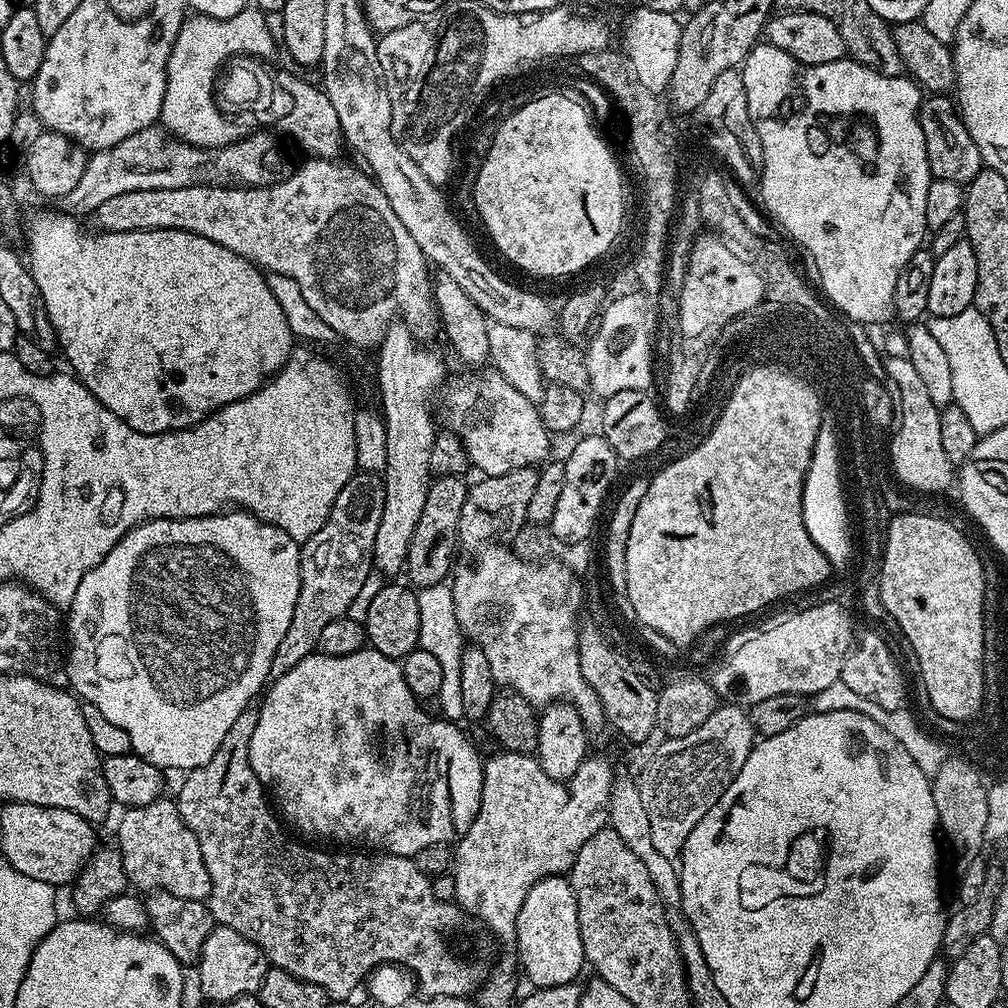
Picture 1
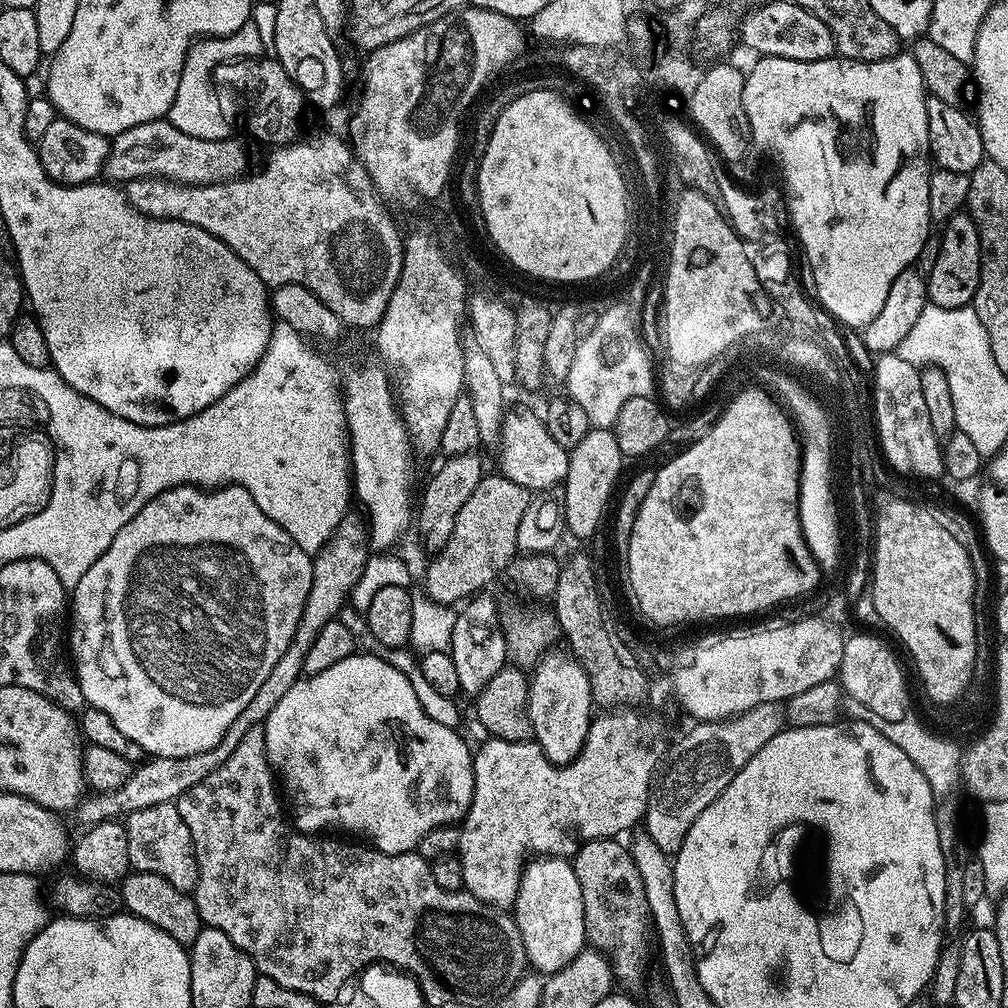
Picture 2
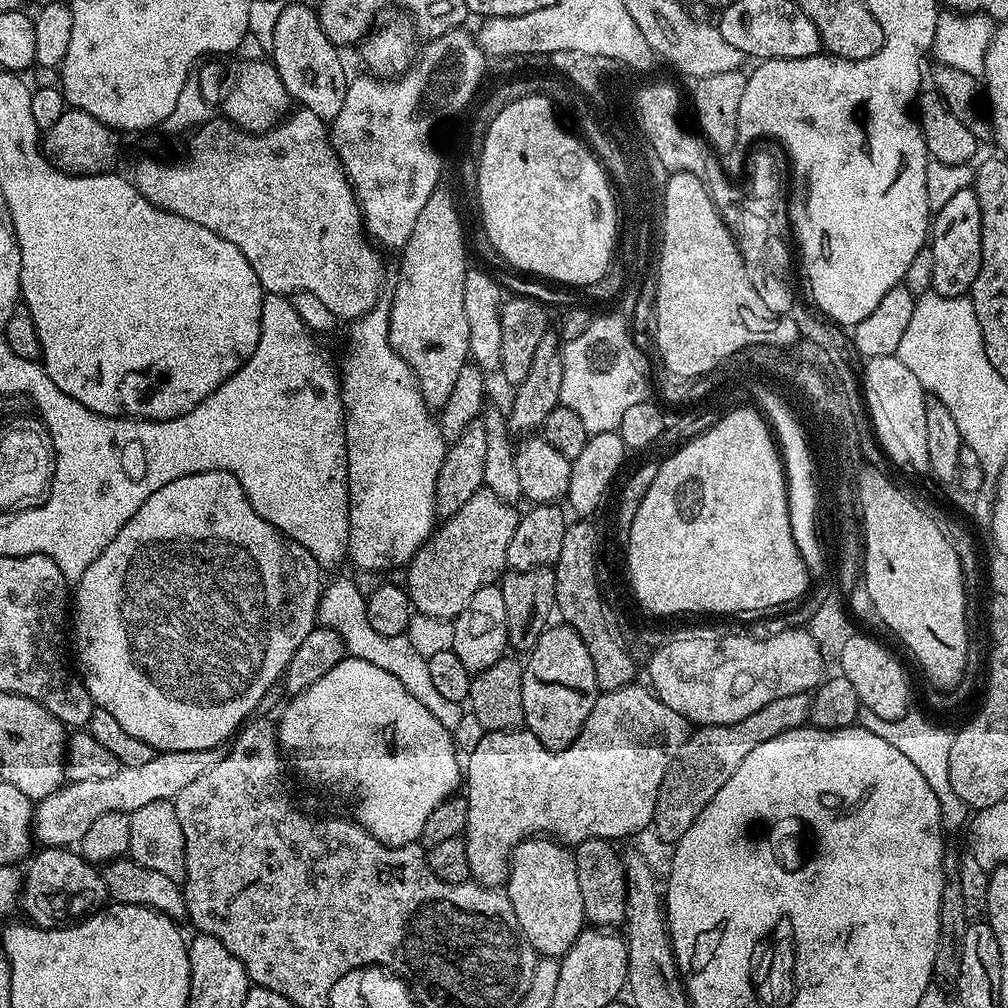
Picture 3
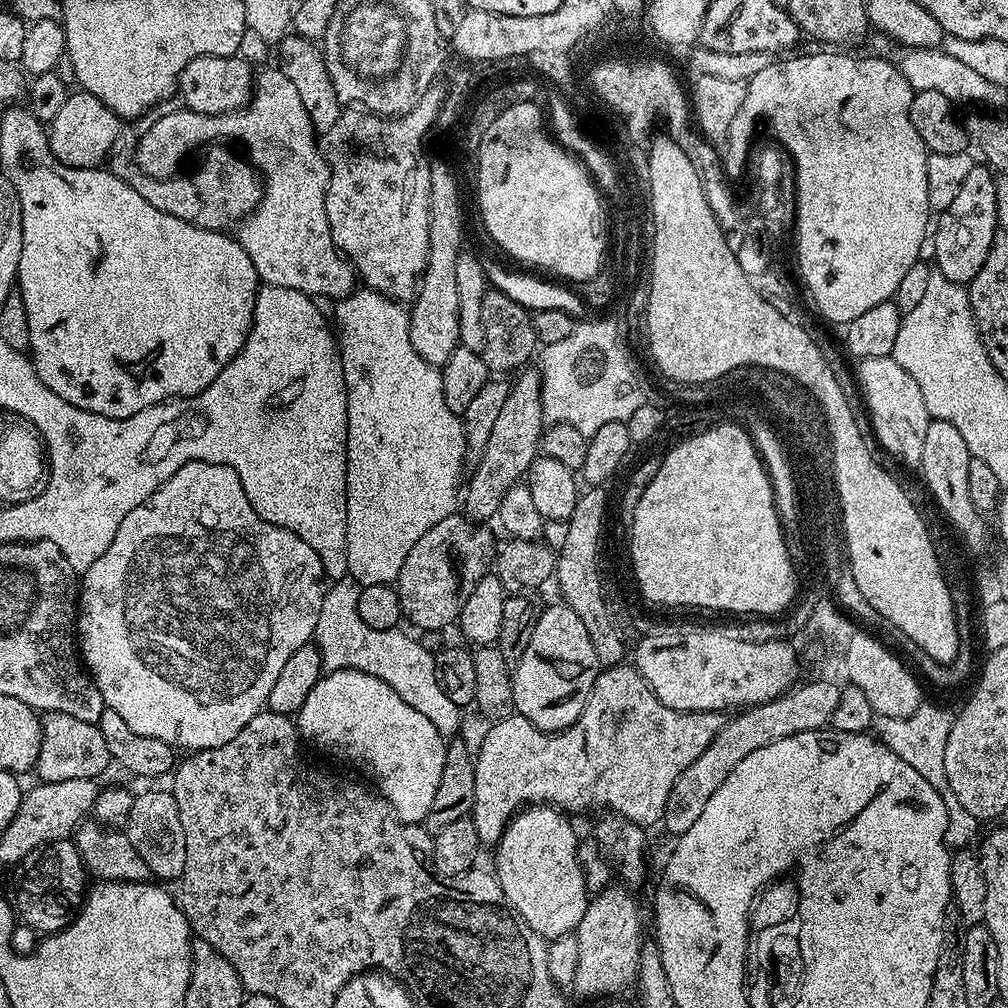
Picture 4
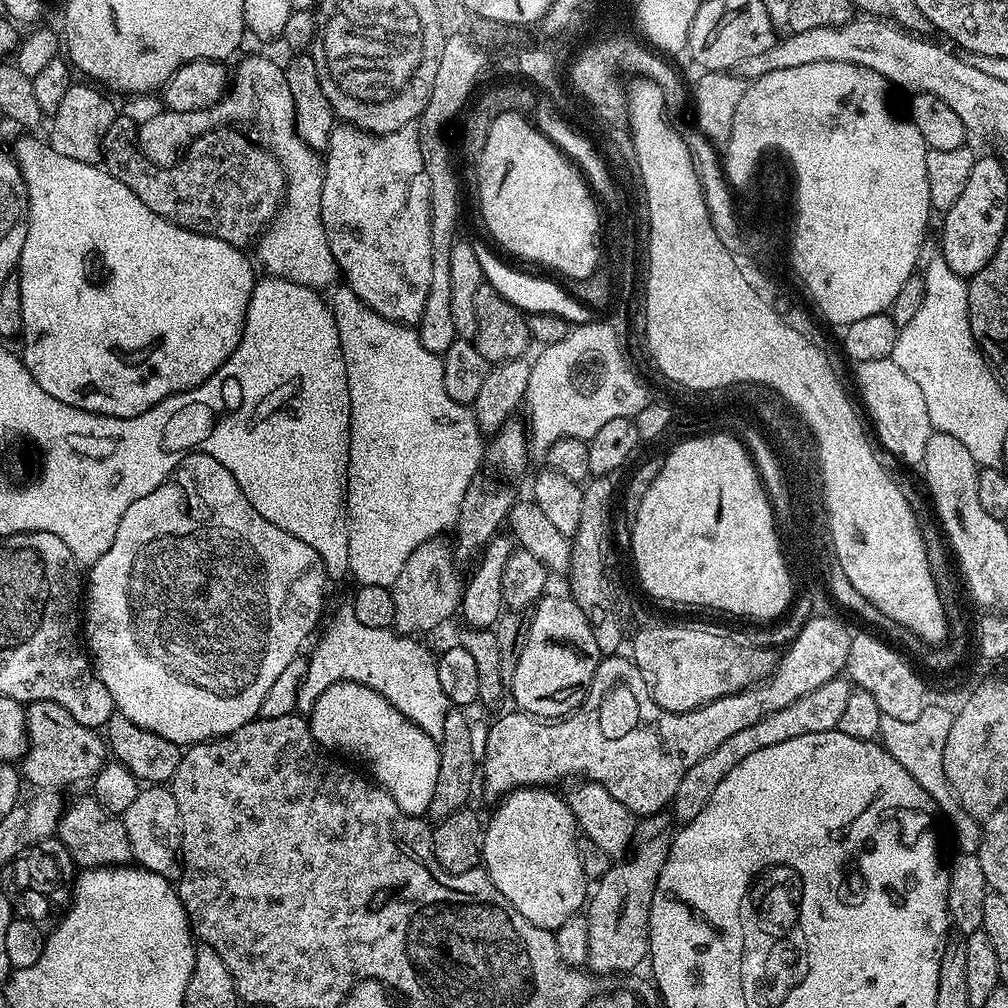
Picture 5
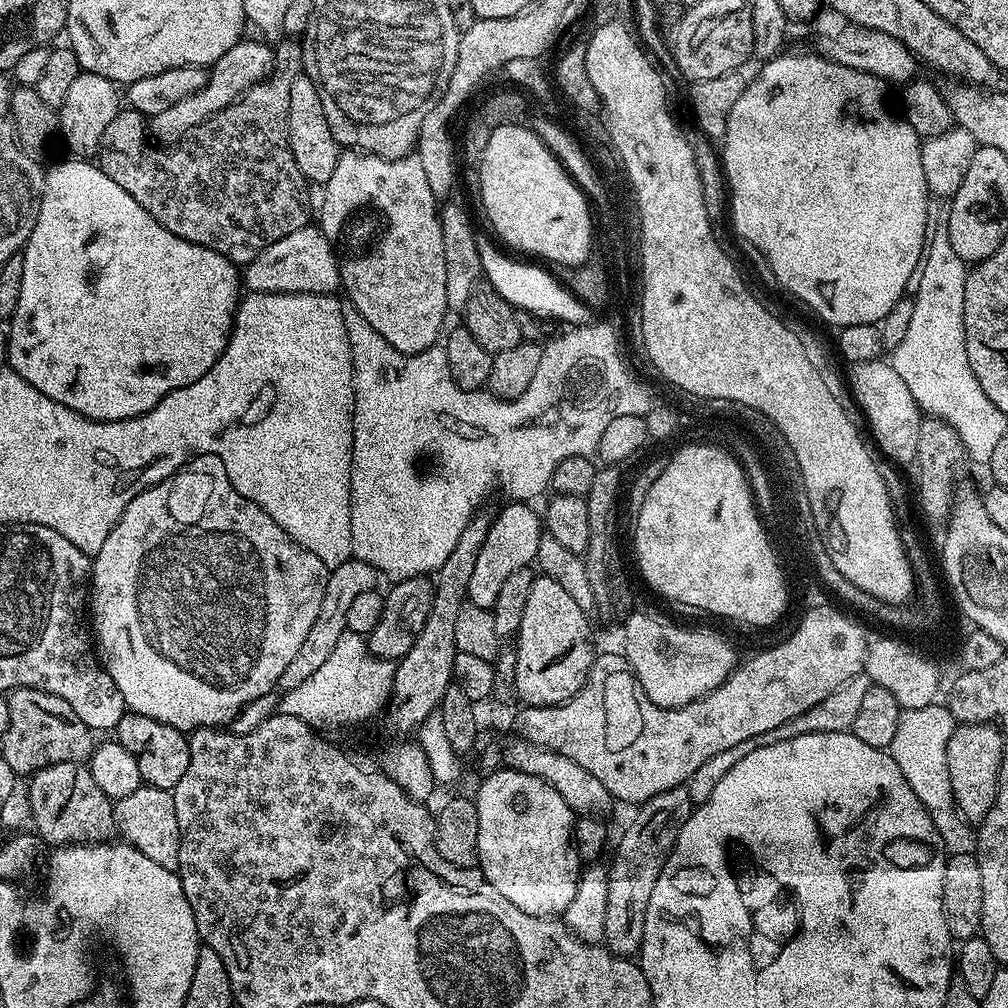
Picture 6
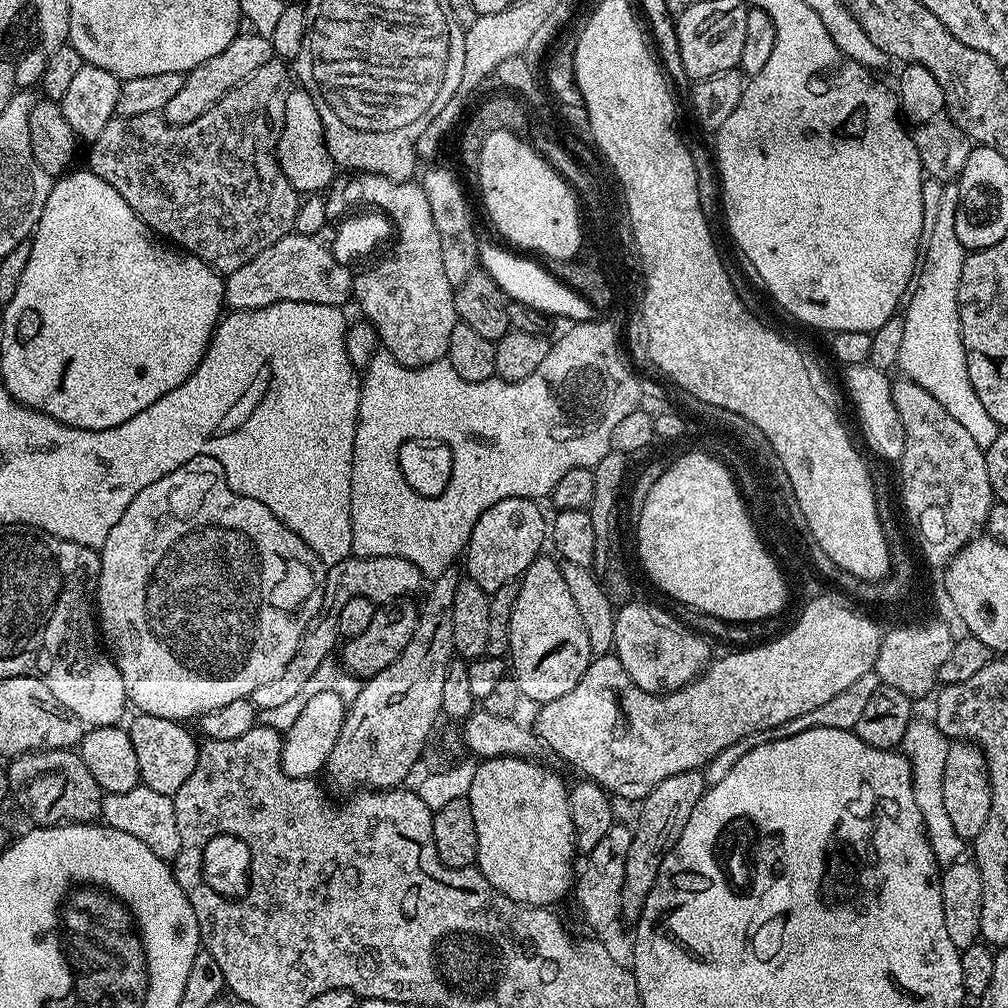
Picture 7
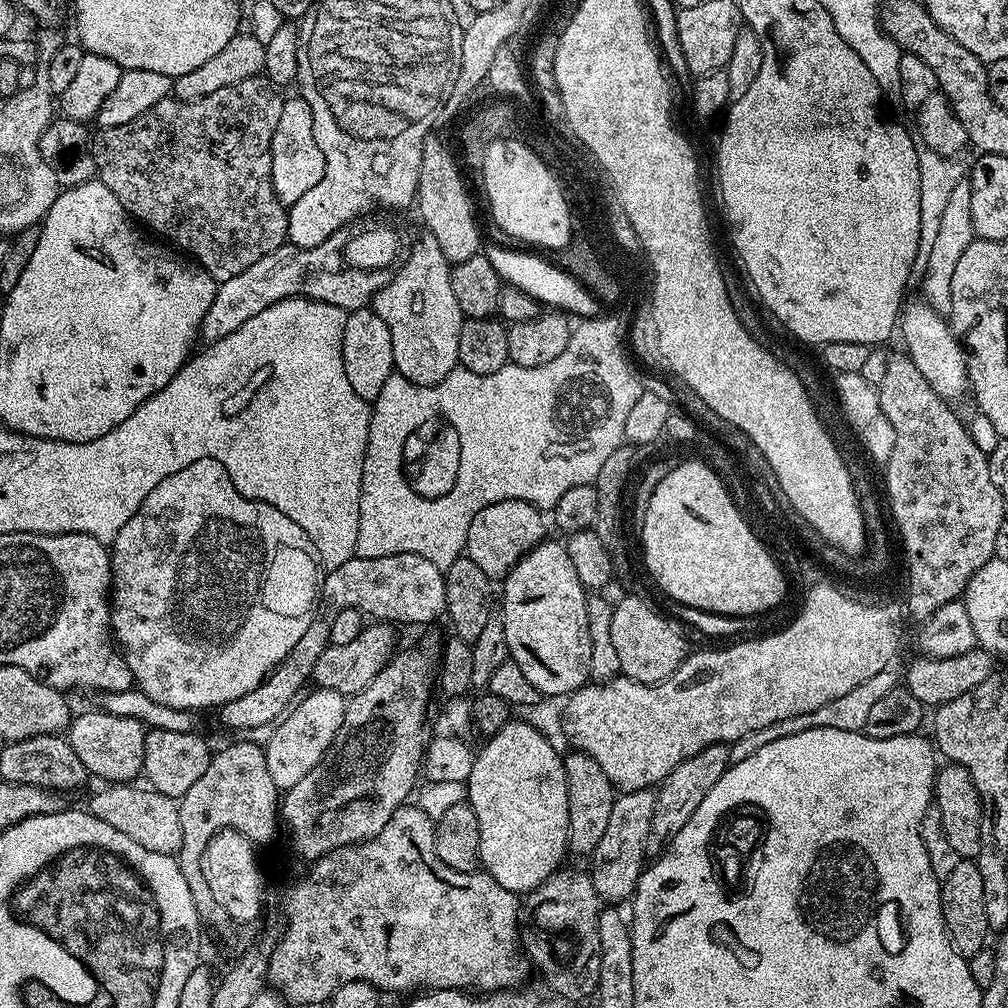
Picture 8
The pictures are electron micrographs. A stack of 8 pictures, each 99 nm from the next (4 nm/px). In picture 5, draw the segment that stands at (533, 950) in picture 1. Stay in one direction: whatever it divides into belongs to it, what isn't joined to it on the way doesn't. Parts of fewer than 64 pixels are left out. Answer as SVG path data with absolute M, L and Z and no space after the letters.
M544 786L517 788L499 801L496 813L486 820L484 830L483 867L492 879L492 885L534 926L555 930L566 918L577 915L586 904L586 877L582 870L580 852L576 848L578 829L574 814L563 795L555 796Z

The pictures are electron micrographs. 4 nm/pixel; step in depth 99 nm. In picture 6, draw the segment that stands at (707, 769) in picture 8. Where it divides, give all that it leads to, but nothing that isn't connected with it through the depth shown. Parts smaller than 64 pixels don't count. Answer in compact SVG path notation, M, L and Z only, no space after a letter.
M687 787L671 788L650 798L639 809L632 825L620 836L612 864L607 865L610 894L606 894L606 934L603 943L613 956L631 957L639 953L646 926L646 906L658 874L666 866L682 826L692 817L694 805Z

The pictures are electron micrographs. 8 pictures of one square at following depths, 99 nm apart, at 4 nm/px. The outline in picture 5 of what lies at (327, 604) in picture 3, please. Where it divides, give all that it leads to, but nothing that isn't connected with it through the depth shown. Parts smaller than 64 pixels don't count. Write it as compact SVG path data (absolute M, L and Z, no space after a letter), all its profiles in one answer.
M344 602L332 620L328 637L313 650L312 656L307 657L308 669L298 690L297 709L304 714L311 713L318 698L322 698L330 686L354 682L386 698L386 702L398 709L411 724L417 724L432 740L440 741L450 705L442 682L438 682L437 657L418 641L402 636L392 628L375 628L358 622L351 603Z

